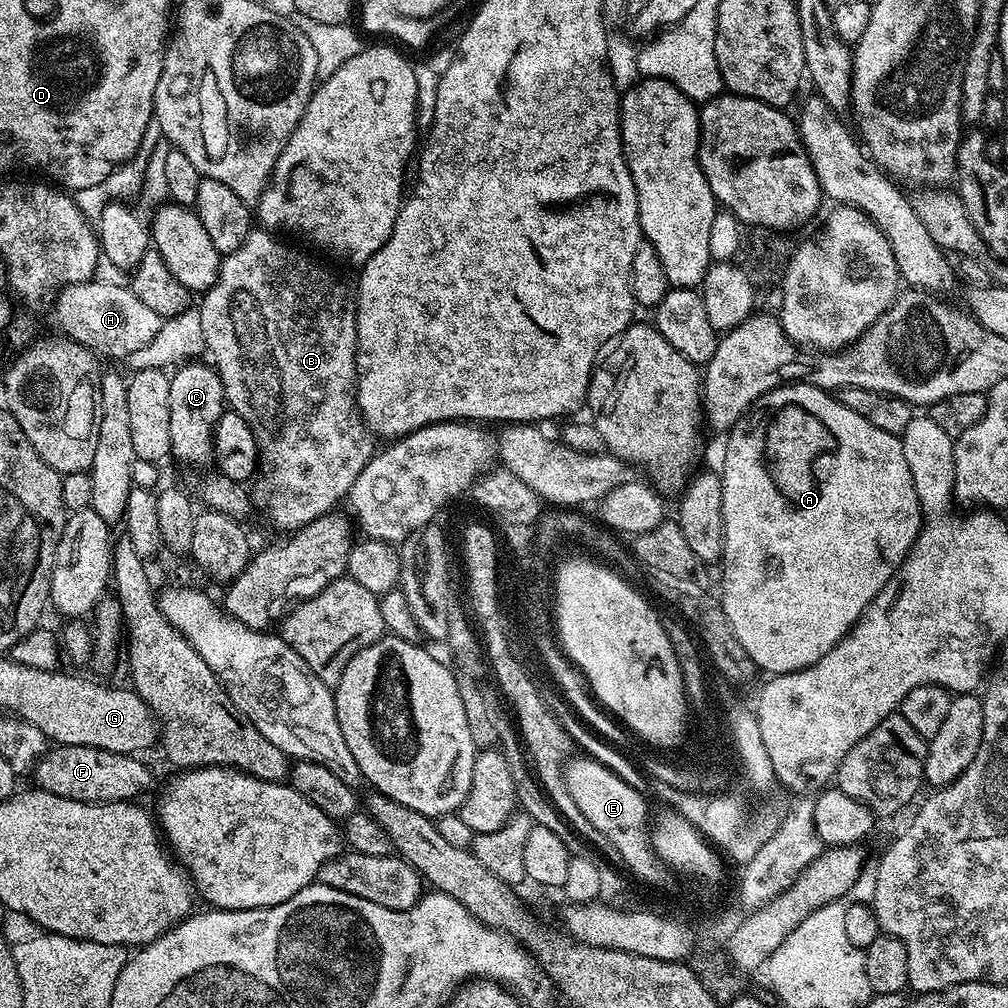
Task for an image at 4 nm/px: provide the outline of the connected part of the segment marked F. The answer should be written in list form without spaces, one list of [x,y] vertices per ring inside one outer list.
[[[61,744],[47,749],[35,761],[34,773],[41,789],[67,802],[77,800],[90,806],[103,806],[111,800],[131,801],[132,796],[144,792],[152,776],[146,765],[132,754],[98,750],[90,746]]]

